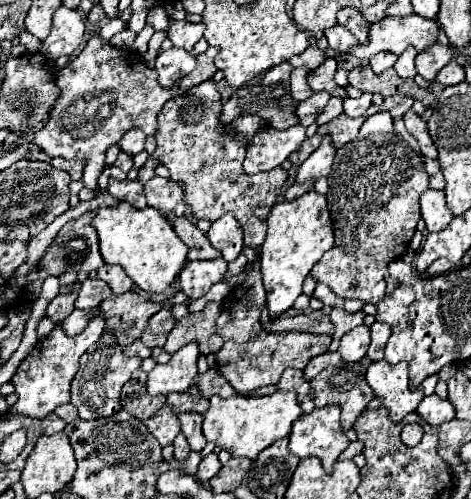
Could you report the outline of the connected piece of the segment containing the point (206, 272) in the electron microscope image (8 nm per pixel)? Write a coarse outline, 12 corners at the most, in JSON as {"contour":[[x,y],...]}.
{"contour":[[225,259],[191,261],[181,271],[183,293],[193,301],[219,283]]}

